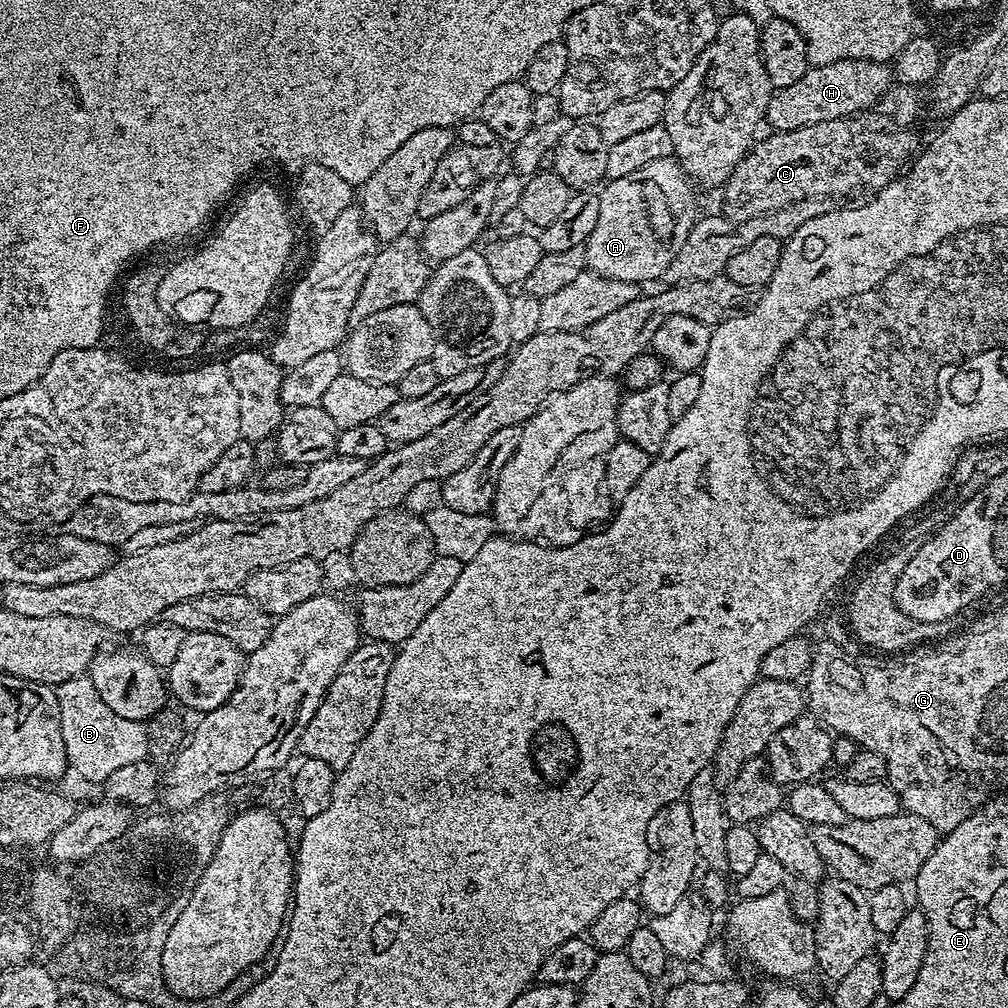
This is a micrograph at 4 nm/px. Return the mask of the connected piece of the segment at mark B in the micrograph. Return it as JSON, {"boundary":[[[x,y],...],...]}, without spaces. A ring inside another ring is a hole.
{"boundary":[[[91,675],[70,678],[55,685],[55,690],[60,703],[62,742],[73,773],[76,771],[82,779],[99,785],[121,766],[131,766],[133,762],[149,759],[145,725],[141,721],[114,714],[114,710],[102,702],[98,690],[94,690]]]}

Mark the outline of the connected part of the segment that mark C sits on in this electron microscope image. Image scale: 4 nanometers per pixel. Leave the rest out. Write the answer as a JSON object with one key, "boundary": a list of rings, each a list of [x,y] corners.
{"boundary":[[[835,120],[834,122],[822,122],[818,126],[802,126],[802,130],[790,130],[789,132],[772,132],[764,141],[753,143],[748,153],[734,166],[734,170],[728,175],[728,181],[722,186],[724,192],[724,216],[732,224],[741,224],[750,218],[764,216],[767,212],[777,212],[779,208],[790,207],[792,204],[801,204],[807,200],[827,201],[827,196],[852,196],[855,192],[868,192],[875,194],[896,179],[909,167],[910,161],[917,155],[916,136],[912,130],[896,130],[900,132],[851,132],[848,120]]]}

